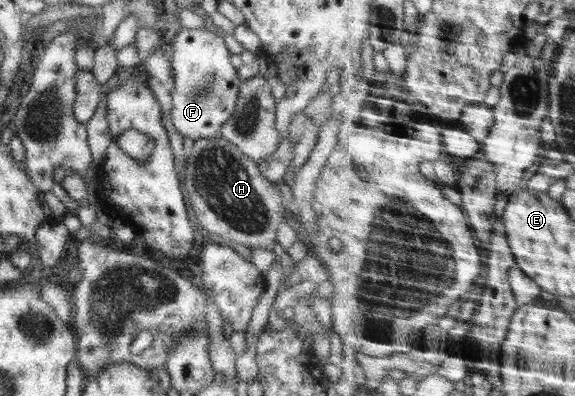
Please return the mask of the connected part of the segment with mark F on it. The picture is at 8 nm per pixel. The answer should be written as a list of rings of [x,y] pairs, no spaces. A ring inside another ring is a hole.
[[[206,26],[196,29],[181,28],[172,40],[173,72],[170,95],[172,125],[188,139],[206,139],[220,136],[220,128],[234,113],[241,80],[230,61],[230,51],[224,38],[209,31]]]

